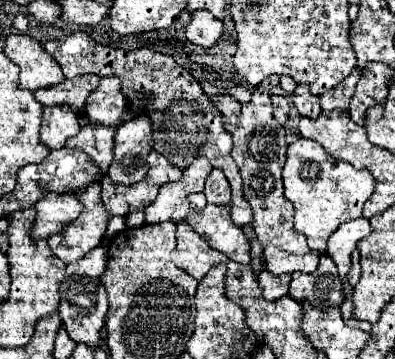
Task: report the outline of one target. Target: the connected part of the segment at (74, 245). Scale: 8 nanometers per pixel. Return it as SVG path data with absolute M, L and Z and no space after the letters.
M92 182L82 192L78 192L78 200L82 202L84 212L74 222L70 222L66 230L48 240L52 252L64 264L76 262L86 252L96 248L104 238L110 220L108 210L104 204L100 204L100 182Z

